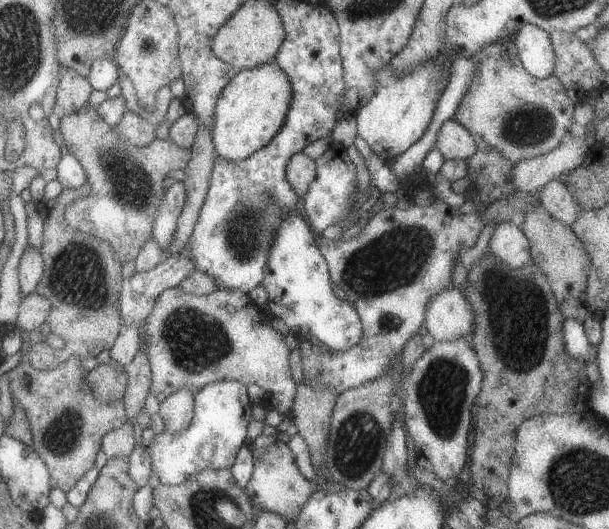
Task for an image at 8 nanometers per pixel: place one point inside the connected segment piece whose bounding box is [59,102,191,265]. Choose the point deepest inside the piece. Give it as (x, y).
(126, 181)

